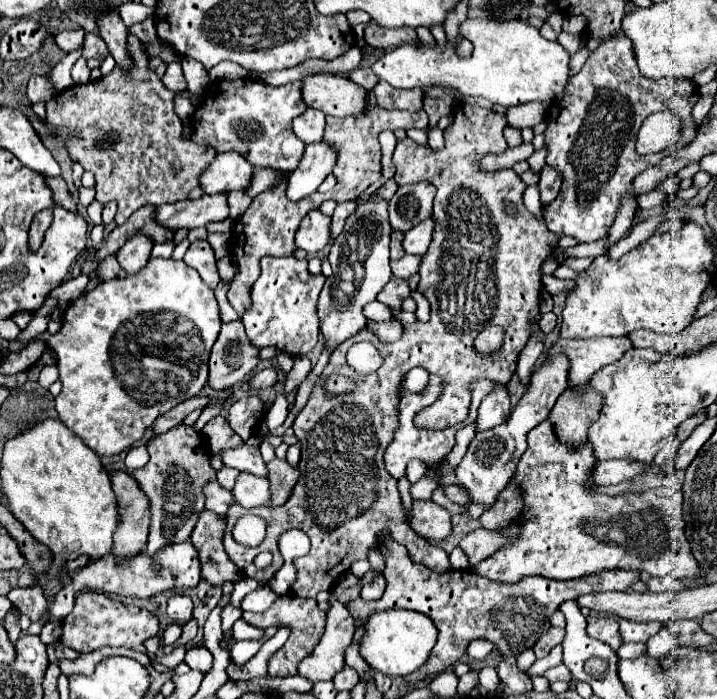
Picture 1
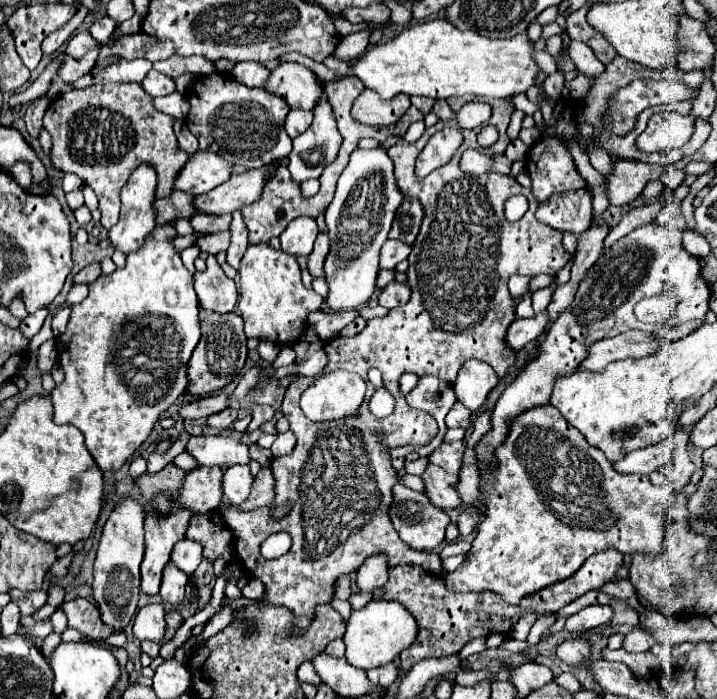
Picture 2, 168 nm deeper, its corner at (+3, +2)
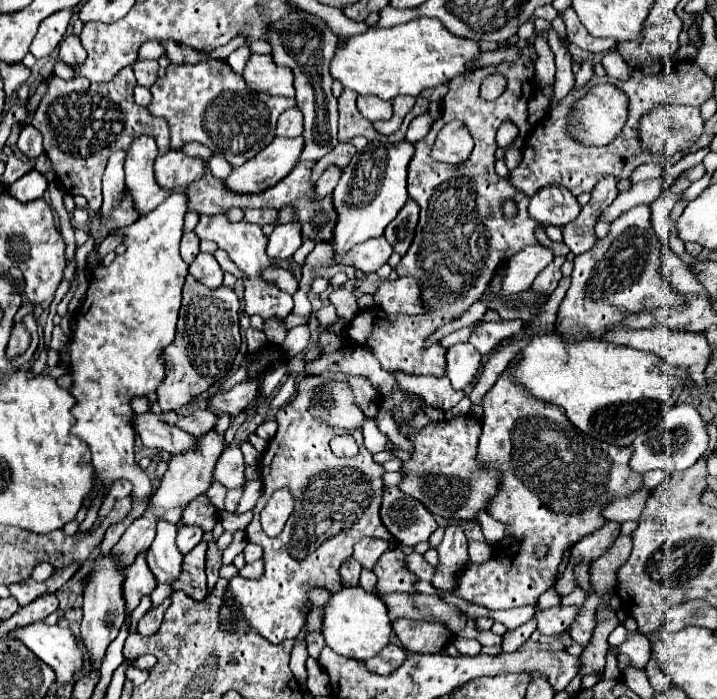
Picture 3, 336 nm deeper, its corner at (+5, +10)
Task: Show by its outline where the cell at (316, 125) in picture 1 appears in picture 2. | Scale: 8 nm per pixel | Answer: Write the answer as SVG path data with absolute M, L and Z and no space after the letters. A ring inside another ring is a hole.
M291 110L285 118L285 130L289 134L289 138L295 138L299 134L303 134L313 122L313 114L309 110Z

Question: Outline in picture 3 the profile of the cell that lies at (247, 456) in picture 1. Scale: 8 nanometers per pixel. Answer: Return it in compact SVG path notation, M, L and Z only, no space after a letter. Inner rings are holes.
M153 412L135 414L133 430L137 430L137 436L141 438L141 442L147 448L153 448L159 452L183 454L197 444L197 440L193 436L179 430L177 426L169 426L169 424L161 422Z

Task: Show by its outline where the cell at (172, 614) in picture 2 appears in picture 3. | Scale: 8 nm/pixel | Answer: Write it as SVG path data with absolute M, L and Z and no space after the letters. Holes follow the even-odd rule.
M165 598L157 608L151 608L141 620L139 620L139 624L137 624L137 632L141 634L141 636L151 636L151 634L155 634L157 630L159 630L159 626L161 626L161 620L163 620L163 614L165 614L165 610L169 608L169 598Z

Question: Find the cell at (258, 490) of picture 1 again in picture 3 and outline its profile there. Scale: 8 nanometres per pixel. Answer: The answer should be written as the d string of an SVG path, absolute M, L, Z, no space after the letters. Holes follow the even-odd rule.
M227 446L215 464L213 478L219 480L225 488L241 488L245 484L243 478L243 454L237 446Z

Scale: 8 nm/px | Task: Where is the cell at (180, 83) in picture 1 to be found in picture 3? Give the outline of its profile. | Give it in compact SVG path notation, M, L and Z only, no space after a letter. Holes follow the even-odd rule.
M137 60L133 64L133 72L135 72L137 84L145 86L145 88L153 86L153 82L157 80L157 70L159 70L157 60Z

